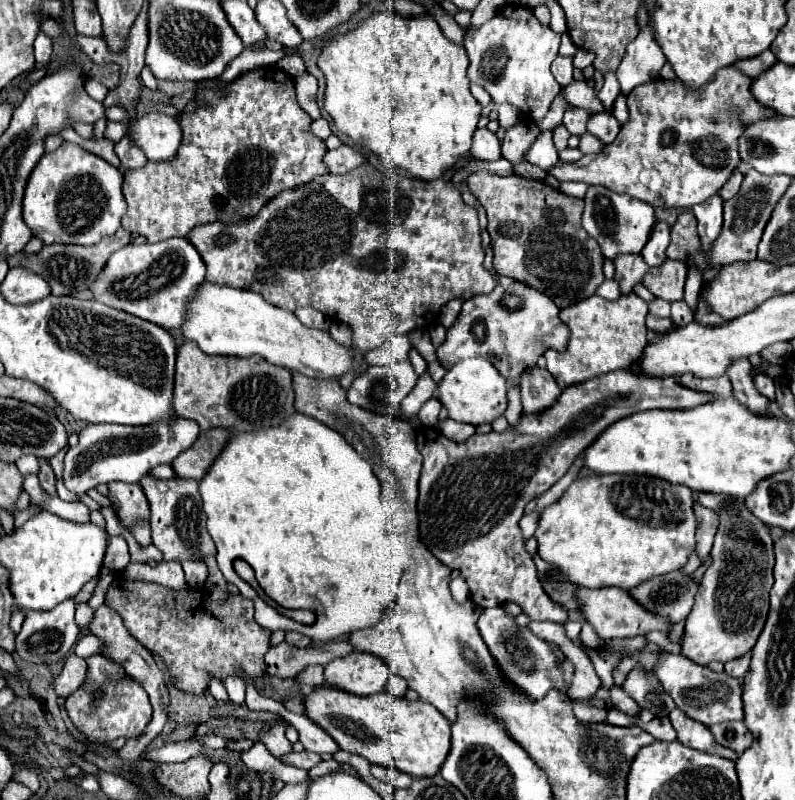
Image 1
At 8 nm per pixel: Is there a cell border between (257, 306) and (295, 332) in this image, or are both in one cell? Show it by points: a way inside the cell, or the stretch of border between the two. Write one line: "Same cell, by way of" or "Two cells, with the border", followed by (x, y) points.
Same cell, by way of (276, 318)

